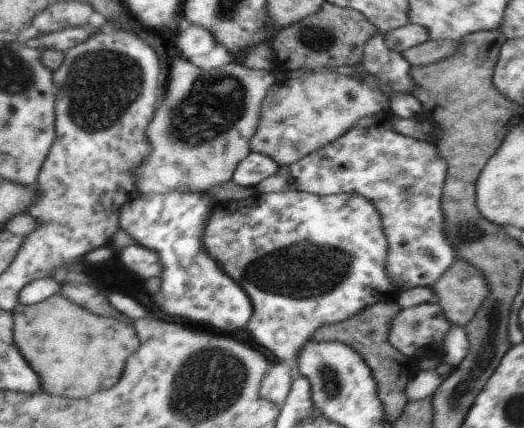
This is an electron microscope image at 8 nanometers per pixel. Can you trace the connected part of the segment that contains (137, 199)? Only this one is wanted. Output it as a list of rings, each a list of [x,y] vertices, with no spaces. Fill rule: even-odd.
[[[169,192],[138,194],[122,209],[122,226],[131,232],[133,242],[155,249],[163,258],[163,286],[155,296],[155,304],[167,314],[189,316],[193,322],[219,332],[235,332],[245,328],[253,314],[251,300],[243,288],[221,272],[219,264],[205,254],[202,236],[205,222],[221,203],[206,194]]]

